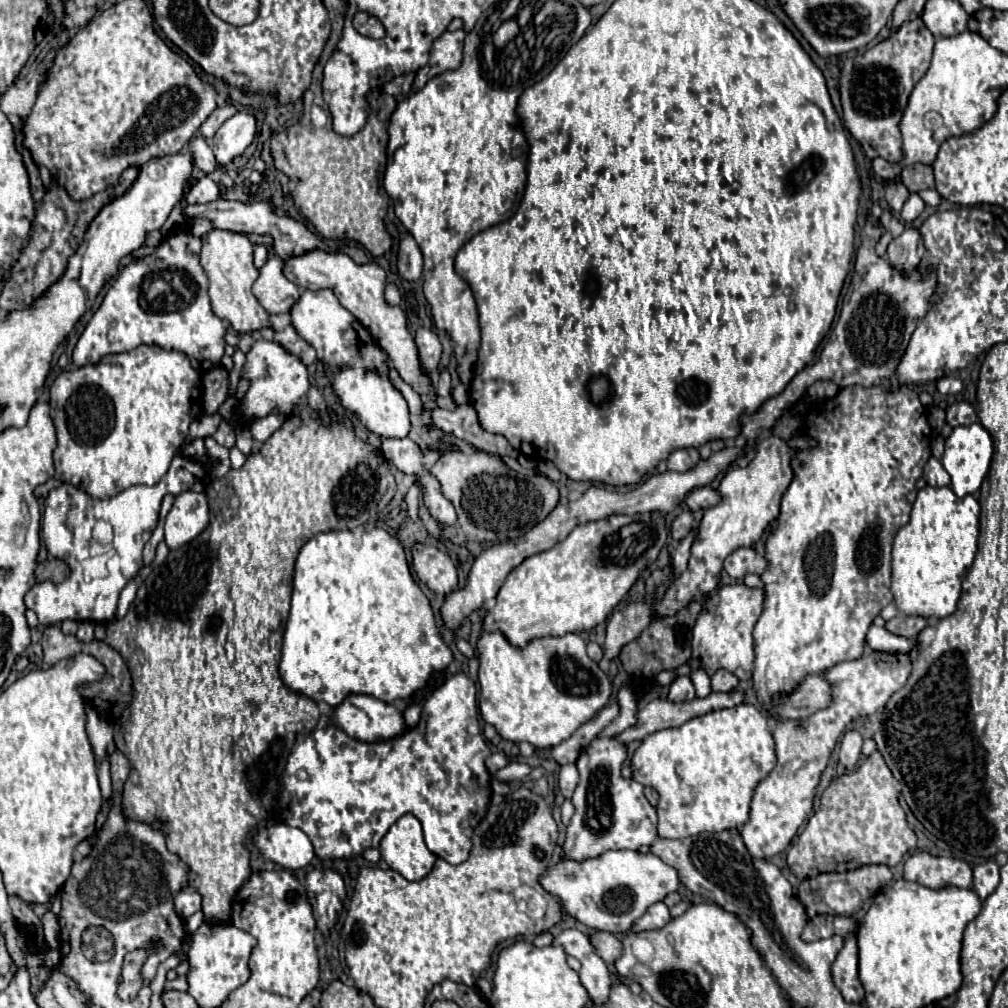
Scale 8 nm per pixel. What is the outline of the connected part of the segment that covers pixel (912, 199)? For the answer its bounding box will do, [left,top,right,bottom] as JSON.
[900,193,925,223]

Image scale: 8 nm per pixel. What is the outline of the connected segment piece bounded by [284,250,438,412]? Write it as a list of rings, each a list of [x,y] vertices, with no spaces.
[[[322,250],[306,252],[304,256],[292,256],[284,262],[284,274],[290,282],[294,282],[300,290],[322,290],[322,288],[332,288],[334,294],[338,296],[340,304],[350,310],[368,330],[370,334],[378,340],[378,346],[388,354],[392,366],[398,370],[402,380],[410,384],[420,396],[422,404],[426,404],[426,412],[430,408],[438,408],[436,404],[436,392],[432,386],[432,378],[422,368],[422,362],[418,360],[418,348],[414,344],[412,334],[408,332],[406,326],[406,314],[398,306],[390,306],[384,300],[384,286],[386,286],[386,272],[380,264],[354,264],[350,256],[346,254],[326,254]]]

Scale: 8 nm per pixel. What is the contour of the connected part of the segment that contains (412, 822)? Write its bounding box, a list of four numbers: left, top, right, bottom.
[380,814,436,880]

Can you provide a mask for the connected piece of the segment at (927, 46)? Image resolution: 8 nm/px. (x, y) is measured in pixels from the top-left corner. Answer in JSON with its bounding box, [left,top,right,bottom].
[840,18,934,162]

